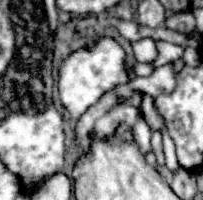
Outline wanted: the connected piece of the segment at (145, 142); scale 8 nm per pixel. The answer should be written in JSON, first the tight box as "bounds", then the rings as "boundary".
{"bounds":[134,112,152,154],"boundary":[[[140,112],[140,114],[138,114],[138,120],[136,120],[136,126],[134,126],[134,142],[138,144],[138,148],[140,148],[142,154],[152,152],[150,136],[152,136],[152,130],[150,130],[150,126],[146,124],[146,120],[144,120],[142,112]]]}

